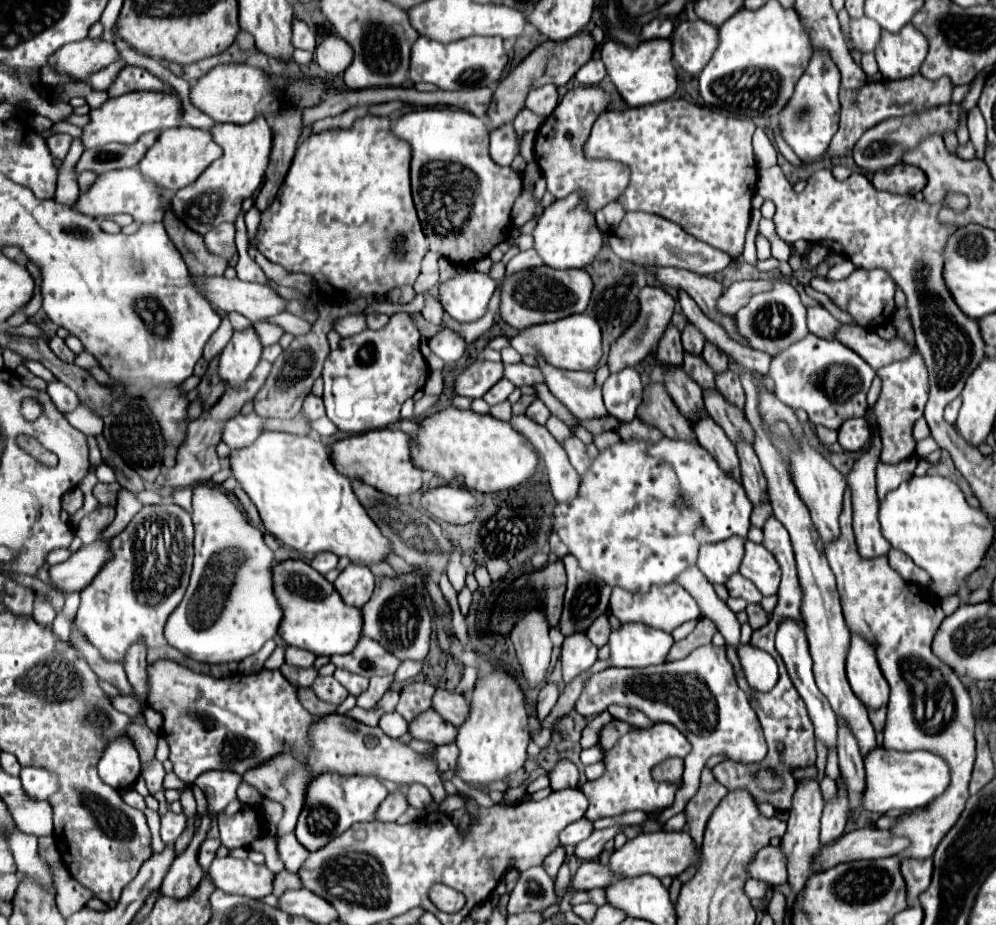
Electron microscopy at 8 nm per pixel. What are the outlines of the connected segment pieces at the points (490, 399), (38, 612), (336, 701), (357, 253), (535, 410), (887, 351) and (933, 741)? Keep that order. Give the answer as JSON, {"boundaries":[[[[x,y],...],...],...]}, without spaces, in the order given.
{"boundaries":[[[[500,379],[486,395],[484,395],[484,401],[488,403],[488,405],[496,405],[496,403],[502,403],[502,401],[506,401],[508,399],[508,395],[514,391],[514,385],[512,385],[512,381],[508,381],[508,379]]],[[[35,600],[34,602],[34,618],[41,625],[49,626],[52,625],[56,612],[52,608],[52,606],[46,602],[42,602],[40,600]]],[[[318,677],[316,683],[310,687],[324,703],[332,703],[332,705],[340,705],[346,697],[348,691],[334,679],[334,677]]],[[[366,115],[366,117],[360,117],[356,123],[352,123],[352,127],[348,127],[348,129],[328,129],[326,133],[320,133],[320,135],[308,135],[296,149],[290,171],[276,195],[278,207],[270,207],[268,211],[262,213],[262,221],[260,221],[260,229],[258,229],[258,251],[272,263],[282,265],[286,271],[312,275],[316,279],[318,287],[328,297],[334,295],[334,299],[350,301],[350,299],[358,299],[358,297],[366,297],[366,295],[384,295],[394,287],[400,287],[406,283],[412,285],[416,281],[416,277],[420,275],[420,263],[428,251],[428,241],[422,233],[422,227],[420,227],[420,221],[418,221],[418,215],[414,209],[412,193],[410,193],[410,159],[412,159],[412,149],[408,147],[408,143],[404,143],[402,139],[396,139],[392,135],[392,121],[388,117]]],[[[534,399],[532,401],[532,405],[526,409],[526,415],[528,415],[528,419],[532,419],[534,423],[546,423],[548,421],[548,417],[550,417],[550,411],[548,411],[548,407],[540,401],[540,399]]],[[[844,325],[838,331],[836,339],[848,345],[852,351],[856,351],[874,371],[888,363],[906,359],[916,349],[914,343],[900,339],[900,335],[886,341],[880,339],[872,327],[858,327],[858,325]]],[[[850,489],[844,493],[840,529],[840,537],[826,547],[826,557],[838,581],[846,625],[852,633],[874,645],[878,665],[890,685],[884,747],[896,751],[932,751],[944,757],[950,767],[951,783],[946,791],[924,809],[914,809],[890,827],[890,831],[904,835],[912,843],[904,855],[896,855],[900,861],[928,859],[934,855],[948,829],[956,823],[970,796],[968,786],[976,758],[976,719],[972,717],[972,703],[956,673],[930,649],[934,633],[946,617],[940,607],[940,599],[926,587],[906,583],[896,571],[892,571],[892,567],[888,567],[886,555],[884,559],[864,559],[856,551]]]]}

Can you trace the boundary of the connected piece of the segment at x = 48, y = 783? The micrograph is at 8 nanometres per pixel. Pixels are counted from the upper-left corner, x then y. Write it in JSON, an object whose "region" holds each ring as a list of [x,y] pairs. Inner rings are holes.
{"region":[[[26,767],[22,769],[20,779],[22,779],[24,791],[36,799],[48,799],[58,789],[58,779],[46,769]]]}

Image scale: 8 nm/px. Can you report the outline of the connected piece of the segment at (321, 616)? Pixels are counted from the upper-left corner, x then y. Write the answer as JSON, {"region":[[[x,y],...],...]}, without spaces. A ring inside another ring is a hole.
{"region":[[[302,559],[276,561],[272,567],[276,599],[284,609],[278,635],[286,645],[312,651],[314,655],[344,655],[350,653],[362,637],[362,611],[342,601],[338,591]]]}

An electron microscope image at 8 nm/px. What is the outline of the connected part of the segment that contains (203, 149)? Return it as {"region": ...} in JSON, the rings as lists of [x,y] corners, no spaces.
{"region":[[[182,125],[160,133],[156,145],[152,145],[144,159],[140,161],[140,171],[146,179],[156,181],[156,185],[162,187],[164,191],[176,193],[178,189],[194,183],[200,177],[200,173],[208,167],[208,163],[212,163],[212,159],[218,159],[220,155],[222,149],[212,141],[208,131]]]}

